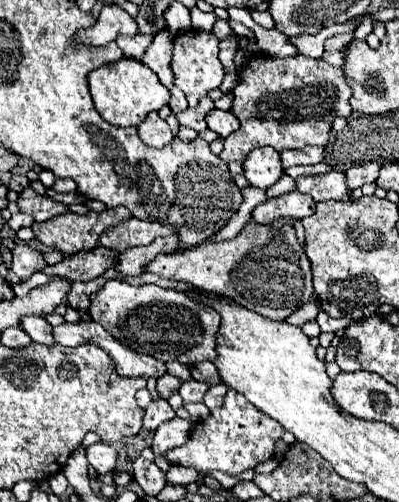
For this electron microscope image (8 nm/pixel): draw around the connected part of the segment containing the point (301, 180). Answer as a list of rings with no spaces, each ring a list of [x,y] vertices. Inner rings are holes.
[[[332,171],[326,175],[316,175],[316,177],[298,177],[296,179],[296,189],[302,193],[312,195],[314,201],[346,201],[352,203],[352,191],[346,189],[346,175],[344,171]]]

